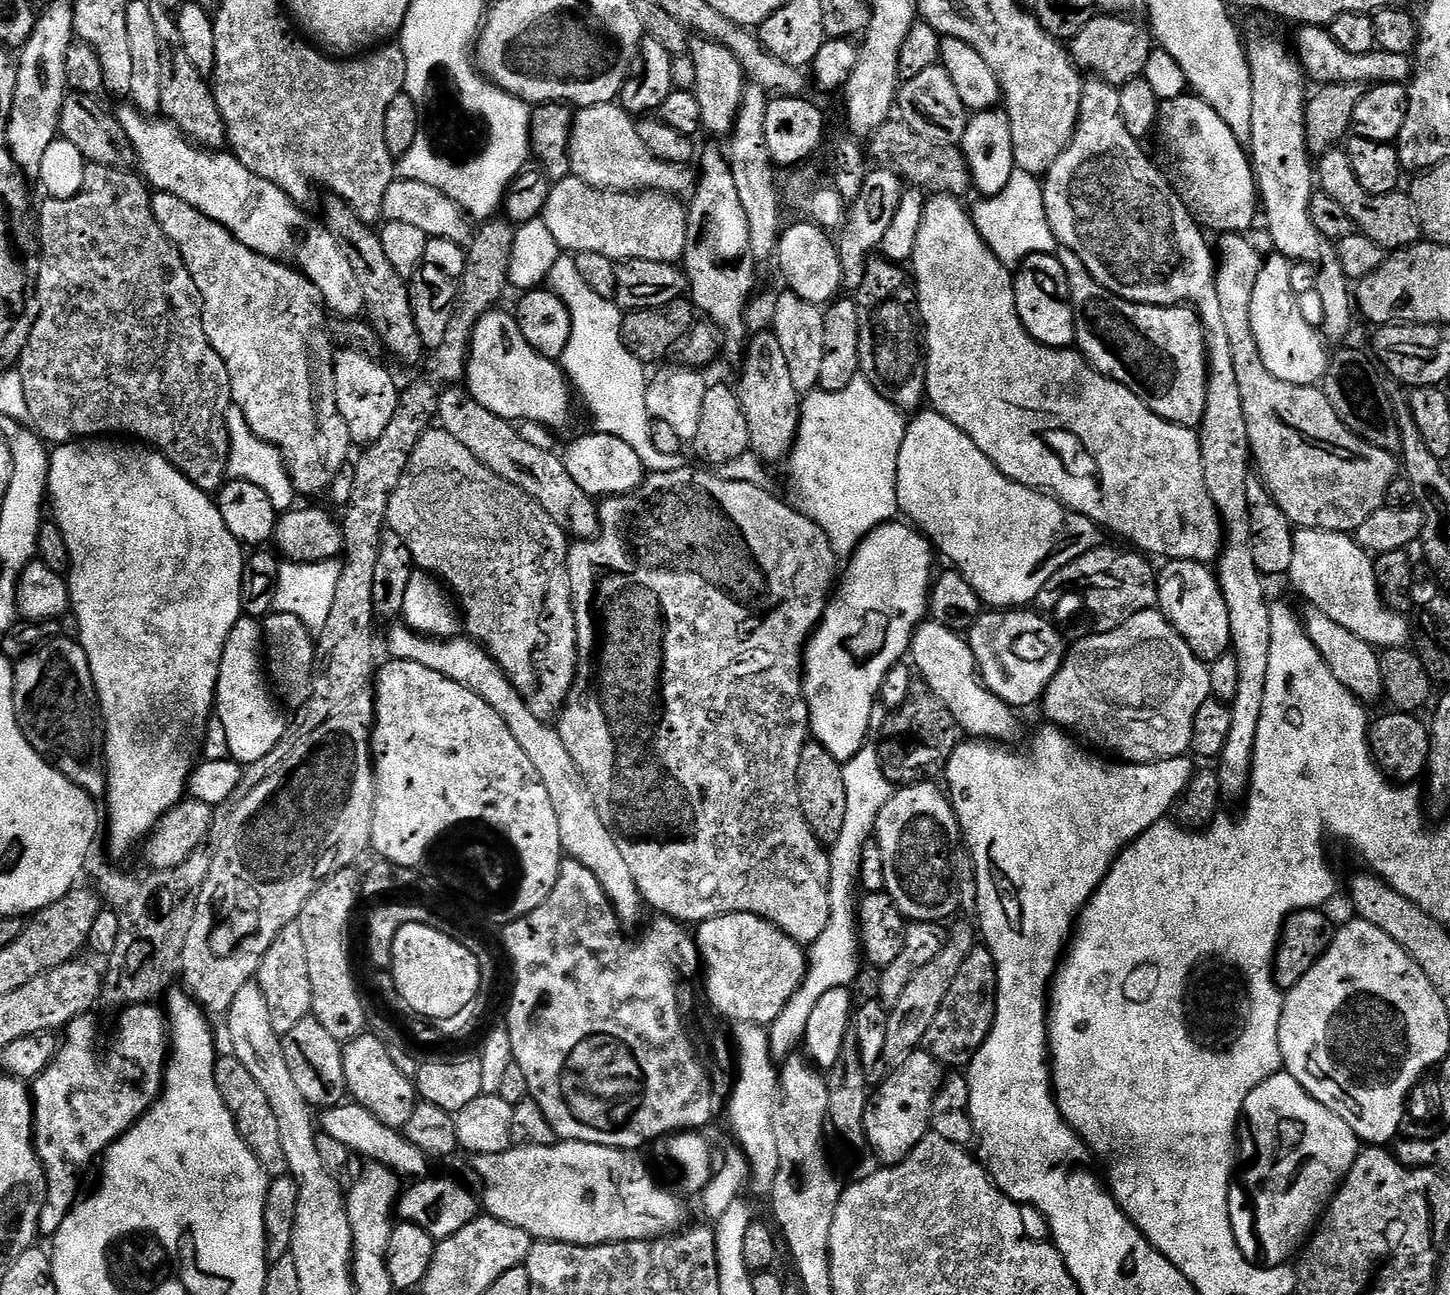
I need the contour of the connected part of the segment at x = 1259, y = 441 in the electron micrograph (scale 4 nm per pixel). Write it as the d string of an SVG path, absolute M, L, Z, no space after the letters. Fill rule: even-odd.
M1225 232L1219 237L1216 289L1230 337L1238 391L1242 394L1242 414L1246 414L1248 451L1254 461L1255 471L1256 468L1260 471L1257 472L1259 479L1264 481L1272 500L1296 528L1355 533L1356 528L1362 526L1370 514L1374 514L1374 510L1385 507L1387 488L1398 476L1397 457L1354 435L1342 418L1338 418L1334 406L1330 406L1323 387L1294 386L1290 382L1282 382L1282 378L1274 378L1274 374L1266 370L1254 338L1254 326L1250 326L1250 302L1254 298L1254 285L1258 282L1265 257L1260 256L1259 250L1248 238L1238 232Z

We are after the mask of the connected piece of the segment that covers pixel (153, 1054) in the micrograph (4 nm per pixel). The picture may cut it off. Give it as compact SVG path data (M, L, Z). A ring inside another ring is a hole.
M155 1003L130 1004L123 1009L119 1013L116 1037L109 1042L105 1052L100 1049L100 1028L96 1025L95 1015L74 1018L63 1029L62 1047L50 1066L31 1081L36 1153L48 1174L48 1201L40 1215L41 1237L55 1237L64 1219L76 1207L81 1195L80 1175L91 1166L92 1159L103 1157L113 1142L128 1133L152 1109L153 1102L160 1099L170 1055L170 1029L165 1013L161 1009L159 1012L156 1007Z

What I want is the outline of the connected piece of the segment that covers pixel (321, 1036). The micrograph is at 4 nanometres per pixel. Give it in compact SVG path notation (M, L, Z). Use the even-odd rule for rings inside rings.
M313 1015L302 1018L302 1022L298 1022L298 1026L294 1026L294 1030L287 1032L282 1039L284 1041L286 1064L290 1066L290 1074L293 1076L294 1082L297 1083L298 1090L302 1093L302 1098L306 1098L308 1105L316 1110L327 1110L345 1103L349 1091L341 1041L336 1040L334 1034L329 1034L326 1031L326 1026L322 1026L322 1022L318 1022Z

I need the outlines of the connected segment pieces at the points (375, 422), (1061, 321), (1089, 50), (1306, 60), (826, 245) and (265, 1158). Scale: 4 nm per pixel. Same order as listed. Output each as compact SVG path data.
M349 348L337 351L332 365L338 410L342 414L342 422L346 422L346 430L350 434L353 445L367 446L378 442L378 438L382 438L382 433L386 431L386 426L390 426L390 418L394 418L394 410L398 410L401 389L396 388L391 374L380 365L380 362Z
M1056 254L1027 256L1014 272L1016 309L1022 326L1038 342L1051 348L1072 348L1076 344L1076 323L1068 298L1068 275Z
M1097 14L1093 16L1082 30L1078 30L1076 37L1070 42L1070 55L1073 64L1081 73L1091 75L1097 80L1103 80L1105 84L1111 84L1118 88L1143 77L1146 70L1146 62L1150 58L1154 47L1154 37L1151 31L1142 23L1132 18L1122 16L1110 16Z
M1313 24L1301 27L1294 43L1294 55L1304 69L1309 81L1317 80L1317 85L1326 84L1362 84L1375 86L1378 84L1404 84L1413 75L1414 60L1411 55L1390 54L1373 50L1366 54L1350 54L1350 50L1342 50L1338 42L1334 42L1331 31L1327 27L1319 28Z
M803 223L792 224L789 228L787 225L781 231L774 260L775 263L780 263L780 272L788 283L785 284L787 291L798 294L798 298L811 304L827 306L837 299L843 285L843 270L839 262L837 241L819 224Z
M225 1054L216 1061L214 1082L218 1082L218 1094L222 1094L242 1138L248 1143L252 1153L273 1177L285 1175L288 1172L288 1163L282 1150L282 1133L278 1130L278 1117L270 1106L270 1098L266 1096L254 1074L250 1074L250 1070L246 1070L246 1066L242 1066L242 1062L238 1062L236 1056Z

